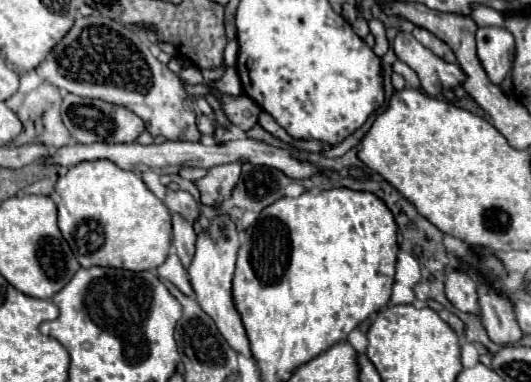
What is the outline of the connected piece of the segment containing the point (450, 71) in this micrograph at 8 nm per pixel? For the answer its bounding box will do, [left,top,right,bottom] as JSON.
[393,31,465,97]

